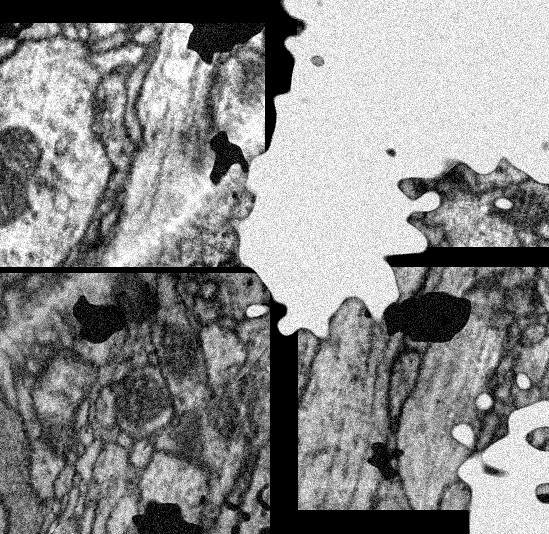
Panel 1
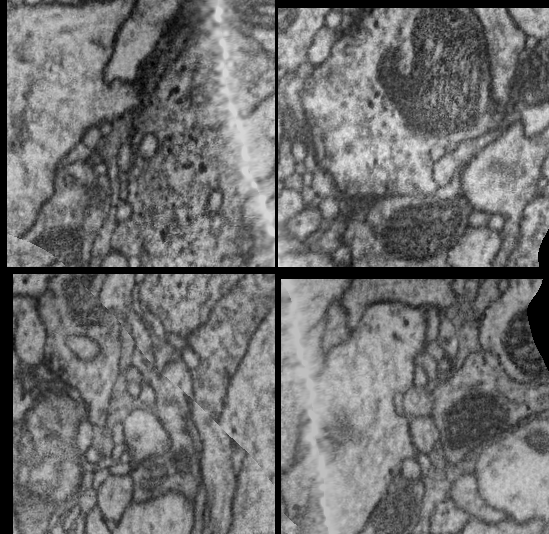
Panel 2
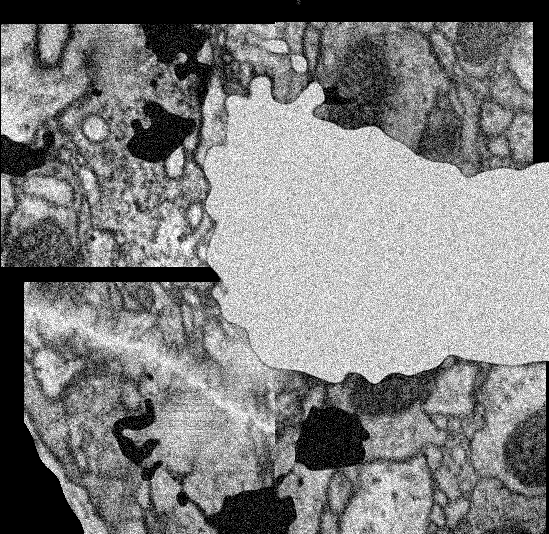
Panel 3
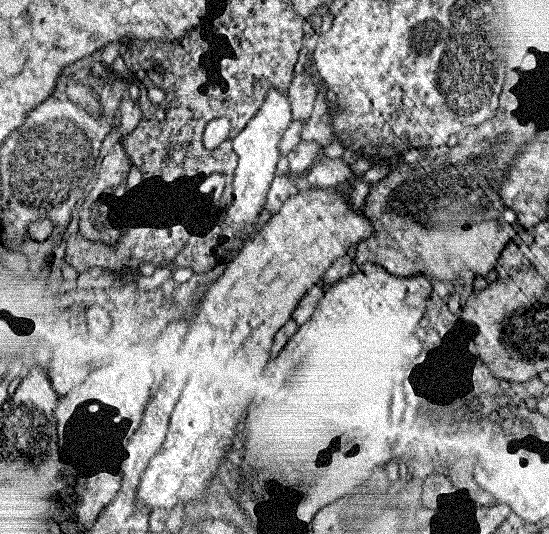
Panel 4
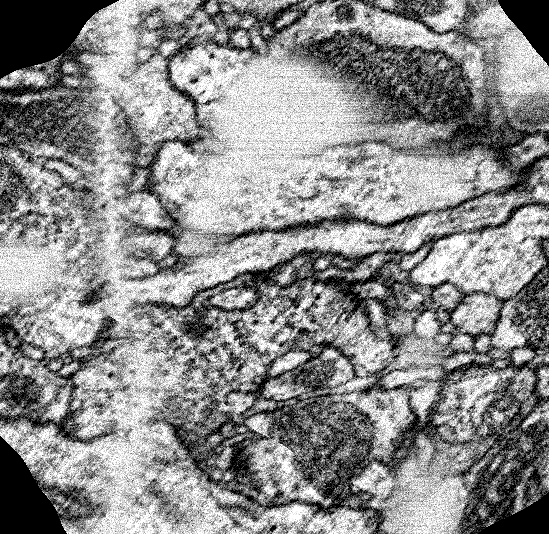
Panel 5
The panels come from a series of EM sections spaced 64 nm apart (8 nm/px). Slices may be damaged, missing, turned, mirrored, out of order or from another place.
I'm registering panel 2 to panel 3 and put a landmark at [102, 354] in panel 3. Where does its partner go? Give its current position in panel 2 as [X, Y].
[72, 382]

